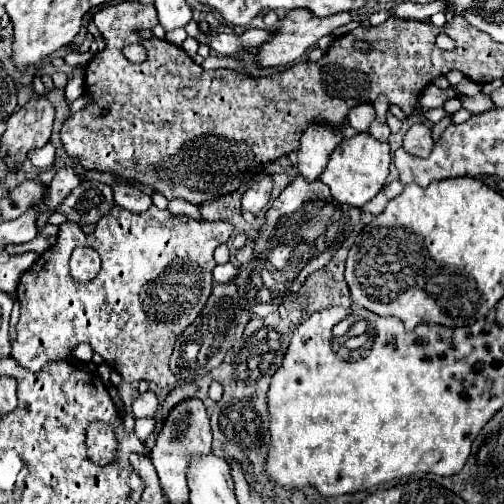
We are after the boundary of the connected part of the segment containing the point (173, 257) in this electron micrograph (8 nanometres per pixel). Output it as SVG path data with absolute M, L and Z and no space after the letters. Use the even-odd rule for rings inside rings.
M114 206L110 214L100 218L92 236L86 236L74 222L62 224L56 244L40 254L34 266L24 270L18 280L16 298L20 302L20 320L16 324L16 340L12 342L10 356L18 366L38 372L46 362L66 360L78 344L88 342L124 382L148 380L156 382L160 388L174 388L176 376L168 366L174 342L202 312L212 290L212 268L216 266L214 250L230 238L232 230L234 226L226 220L192 220L186 216L174 216L170 210L160 210L156 206L150 206L142 214L132 214ZM78 246L94 248L102 260L98 276L86 284L66 280L66 272L70 272L70 254Z

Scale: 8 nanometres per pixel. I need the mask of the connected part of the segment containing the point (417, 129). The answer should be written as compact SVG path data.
M414 124L404 136L404 150L418 158L428 158L434 146L434 140L430 134L432 130L426 124Z

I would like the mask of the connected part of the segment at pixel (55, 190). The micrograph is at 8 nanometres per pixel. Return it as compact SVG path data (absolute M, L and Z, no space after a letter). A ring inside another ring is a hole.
M60 168L54 176L54 180L48 186L48 196L46 196L46 206L50 212L56 210L58 204L62 204L62 200L66 198L66 194L70 194L70 190L74 186L78 186L80 178L74 172L74 168Z

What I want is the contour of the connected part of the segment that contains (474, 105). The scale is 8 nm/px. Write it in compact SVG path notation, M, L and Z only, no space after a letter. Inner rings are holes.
M478 92L476 96L464 96L464 94L456 94L456 98L462 102L462 108L470 110L472 114L480 114L480 112L486 112L486 110L492 110L494 104L490 102L490 98L482 92Z

